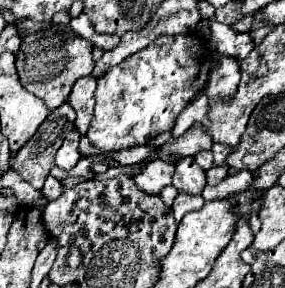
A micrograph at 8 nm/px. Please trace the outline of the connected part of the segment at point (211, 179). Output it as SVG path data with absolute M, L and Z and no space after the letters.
M211 167L209 171L207 171L207 185L217 185L217 183L221 183L225 177L227 177L227 169L229 167Z

